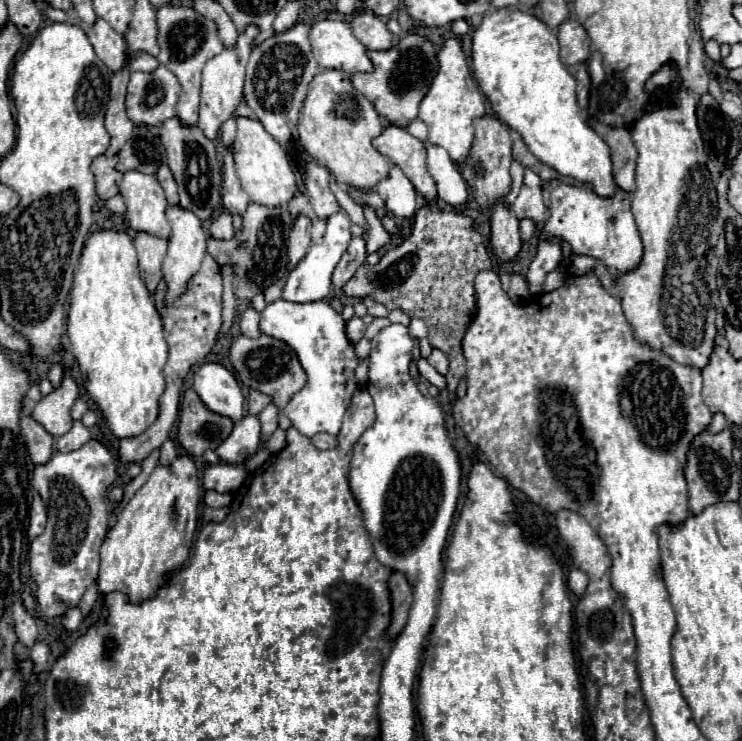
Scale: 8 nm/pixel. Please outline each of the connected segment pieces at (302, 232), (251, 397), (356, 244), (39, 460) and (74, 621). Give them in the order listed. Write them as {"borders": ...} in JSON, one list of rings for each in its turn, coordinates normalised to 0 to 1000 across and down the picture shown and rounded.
{"borders":[[[[404,291],[396,300],[396,308],[391,313],[391,327],[388,327],[388,364],[394,364],[415,340],[418,332],[418,310],[420,310],[420,297],[412,291]]],[[[337,526],[337,532],[334,532],[334,556],[337,559],[350,559],[364,543],[367,543],[367,537],[353,532],[350,526]]],[[[485,318],[474,321],[469,337],[464,340],[458,356],[447,370],[447,386],[461,391],[469,383],[469,378],[480,370],[480,364],[491,356],[491,351],[493,351],[493,327]]],[[[30,553],[27,559],[27,580],[35,591],[35,605],[40,610],[40,618],[46,626],[59,626],[70,615],[73,607],[73,591],[59,580],[57,572],[51,572],[40,559]]],[[[94,818],[94,821],[92,821],[92,826],[84,831],[84,842],[86,842],[86,848],[89,848],[92,853],[105,850],[108,839],[111,839],[111,826],[108,826],[108,818]]]]}

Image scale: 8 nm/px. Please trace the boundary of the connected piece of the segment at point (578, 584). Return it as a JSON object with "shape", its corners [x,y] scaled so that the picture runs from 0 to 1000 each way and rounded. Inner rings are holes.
{"shape":[[[771,769],[768,775],[765,775],[765,791],[768,791],[768,796],[774,799],[774,802],[784,802],[787,796],[790,796],[790,791],[792,791],[792,777],[784,772],[784,769]]]}

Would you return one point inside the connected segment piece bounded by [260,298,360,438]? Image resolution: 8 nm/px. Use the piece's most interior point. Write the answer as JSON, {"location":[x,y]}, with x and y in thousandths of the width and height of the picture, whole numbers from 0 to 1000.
{"location":[427,448]}

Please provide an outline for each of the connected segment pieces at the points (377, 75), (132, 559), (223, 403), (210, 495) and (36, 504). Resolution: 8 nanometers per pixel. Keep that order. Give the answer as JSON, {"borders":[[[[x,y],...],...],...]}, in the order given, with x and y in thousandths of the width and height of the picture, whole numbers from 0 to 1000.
{"borders":[[[[550,46],[536,57],[534,65],[520,70],[496,70],[504,86],[504,97],[482,97],[474,103],[477,119],[491,127],[512,157],[534,170],[547,170],[563,154],[563,140],[577,124],[577,116],[588,100],[588,65],[585,59],[563,46]]],[[[243,613],[229,629],[210,629],[199,650],[159,696],[156,710],[143,721],[135,740],[135,799],[146,802],[162,796],[175,804],[175,812],[205,807],[221,788],[218,775],[237,772],[253,756],[267,710],[270,677],[271,655],[259,615]]],[[[278,489],[261,497],[261,518],[272,543],[291,559],[302,559],[315,570],[329,561],[329,532],[318,507],[294,489]]],[[[280,661],[275,667],[275,680],[283,683],[283,686],[299,686],[299,683],[307,683],[310,680],[310,667],[294,667],[288,661]]],[[[49,667],[46,675],[43,675],[43,683],[40,683],[40,710],[38,710],[38,723],[40,726],[49,726],[59,718],[59,710],[62,710],[62,686],[59,686],[59,677],[57,672]]]]}

